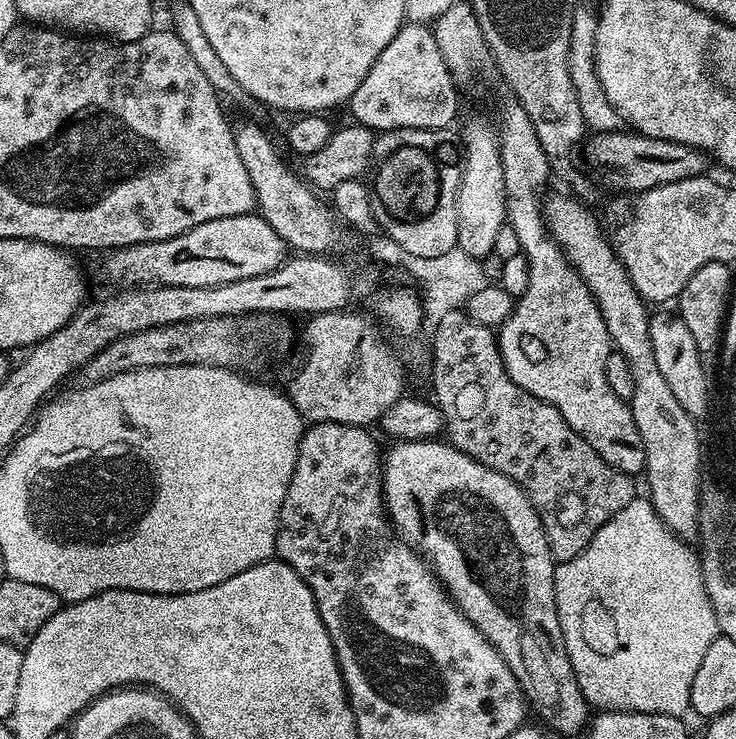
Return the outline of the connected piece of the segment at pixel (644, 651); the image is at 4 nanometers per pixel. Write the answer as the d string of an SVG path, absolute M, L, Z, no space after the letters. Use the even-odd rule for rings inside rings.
M637 498L632 500L623 508L618 510L618 514L614 514L614 518L610 518L610 522L606 522L606 526L602 526L598 530L598 534L594 534L594 538L578 553L574 558L569 560L561 560L556 565L556 573L554 574L554 594L556 595L556 613L558 614L558 622L562 626L562 638L566 646L566 654L570 658L570 666L574 666L574 674L578 686L582 690L582 694L588 699L589 705L593 709L603 710L605 712L645 712L646 714L666 714L667 716L683 717L684 711L687 713L690 708L690 686L694 682L694 674L698 674L698 665L702 663L703 656L706 655L706 649L710 646L710 642L714 642L718 635L716 627L716 619L714 618L714 606L710 606L710 598L706 594L706 586L704 579L700 573L700 561L697 553L692 552L687 543L681 540L680 537L675 536L666 525L662 522L662 518L658 518L658 514L654 510L651 500L647 498Z

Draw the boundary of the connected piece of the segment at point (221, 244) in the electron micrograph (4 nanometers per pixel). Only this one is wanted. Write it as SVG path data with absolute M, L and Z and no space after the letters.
M259 214L214 218L194 226L169 240L155 240L145 244L132 244L129 248L117 248L109 251L104 260L104 276L116 286L222 286L226 282L238 282L238 278L254 278L254 274L266 274L289 259L288 244L274 234L270 226Z

